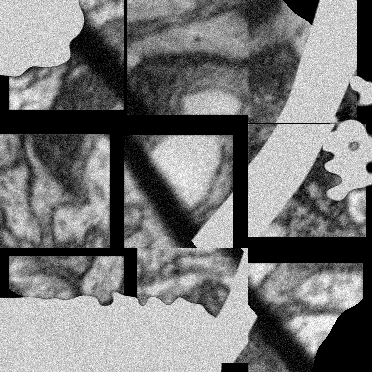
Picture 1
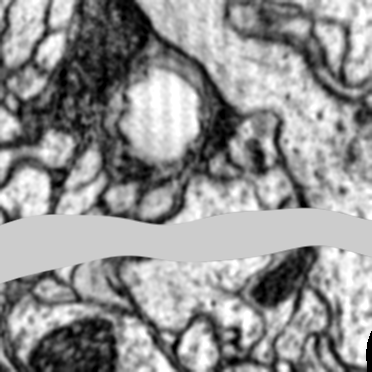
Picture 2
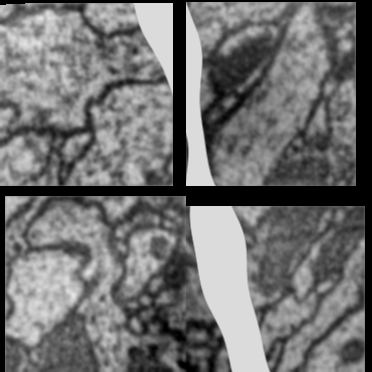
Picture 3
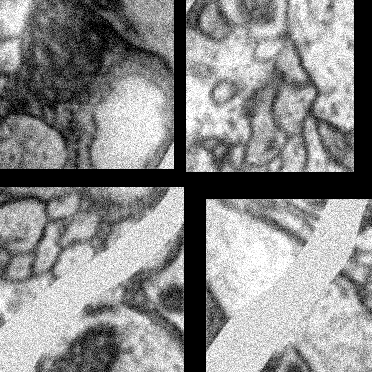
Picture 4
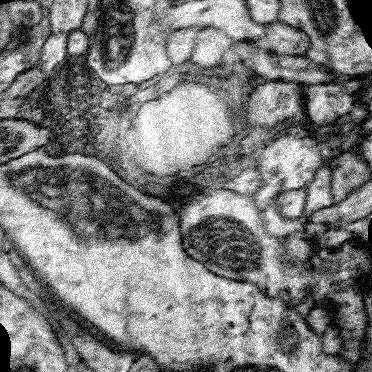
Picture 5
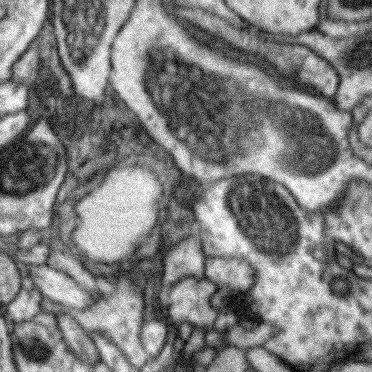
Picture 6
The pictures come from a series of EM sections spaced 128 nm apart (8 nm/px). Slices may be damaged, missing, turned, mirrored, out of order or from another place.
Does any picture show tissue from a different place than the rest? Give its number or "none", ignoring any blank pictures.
3

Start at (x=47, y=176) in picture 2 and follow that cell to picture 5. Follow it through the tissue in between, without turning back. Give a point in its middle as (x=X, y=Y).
(x=228, y=12)

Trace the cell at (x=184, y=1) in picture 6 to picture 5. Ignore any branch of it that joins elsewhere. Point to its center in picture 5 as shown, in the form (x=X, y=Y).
(x=11, y=279)

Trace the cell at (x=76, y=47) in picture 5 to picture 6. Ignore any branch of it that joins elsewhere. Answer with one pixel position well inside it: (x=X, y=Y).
(x=9, y=128)

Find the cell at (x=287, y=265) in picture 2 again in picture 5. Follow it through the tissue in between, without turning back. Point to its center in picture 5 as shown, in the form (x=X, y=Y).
(x=361, y=202)

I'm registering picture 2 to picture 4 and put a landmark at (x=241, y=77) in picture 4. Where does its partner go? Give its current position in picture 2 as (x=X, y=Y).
(x=243, y=283)

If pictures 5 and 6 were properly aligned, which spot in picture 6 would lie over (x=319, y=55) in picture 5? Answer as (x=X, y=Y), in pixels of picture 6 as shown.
(x=95, y=343)

